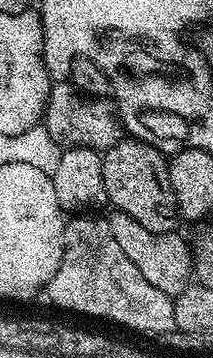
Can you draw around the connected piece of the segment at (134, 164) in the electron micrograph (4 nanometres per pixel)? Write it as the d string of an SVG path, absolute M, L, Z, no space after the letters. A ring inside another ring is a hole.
M125 136L118 144L103 151L102 157L101 175L104 178L105 192L108 194L108 202L115 209L126 212L126 216L155 234L173 233L177 229L176 225L181 225L174 188L170 188L169 159L165 151L151 141Z

